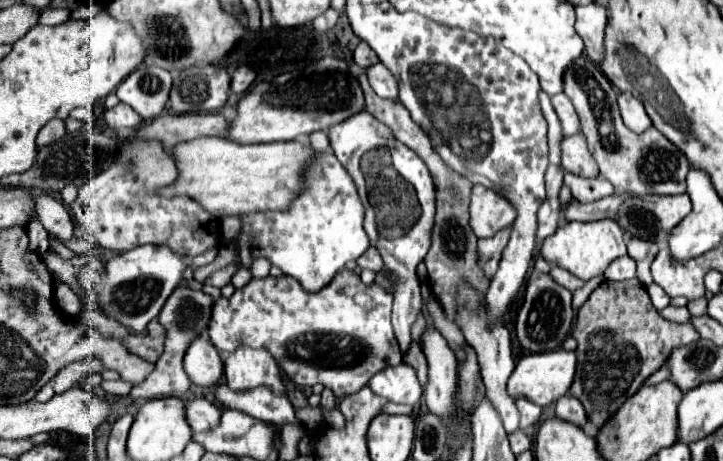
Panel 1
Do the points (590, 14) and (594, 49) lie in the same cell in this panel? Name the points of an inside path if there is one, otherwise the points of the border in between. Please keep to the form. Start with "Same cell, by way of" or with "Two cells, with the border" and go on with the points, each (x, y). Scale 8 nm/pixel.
Same cell, by way of (590, 32)

